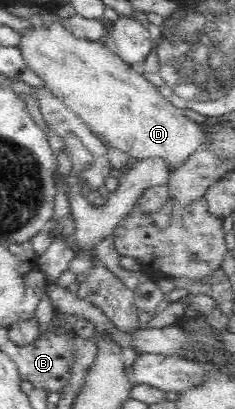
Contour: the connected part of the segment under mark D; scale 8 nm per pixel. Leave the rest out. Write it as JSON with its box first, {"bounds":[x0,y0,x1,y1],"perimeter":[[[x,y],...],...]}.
{"bounds":[17,22,207,171],"perimeter":[[[54,22],[47,27],[27,29],[17,47],[21,49],[25,65],[41,77],[49,91],[81,117],[95,135],[103,136],[103,143],[108,142],[110,146],[119,148],[130,158],[163,158],[173,171],[185,164],[185,160],[207,141],[205,126],[189,119],[181,109],[165,99],[144,73],[137,73],[113,51],[108,40],[83,40],[71,35],[63,24]]]}

